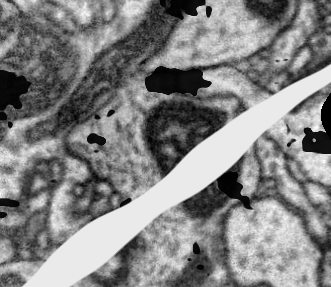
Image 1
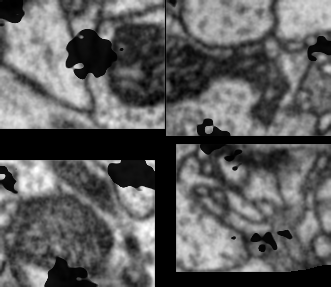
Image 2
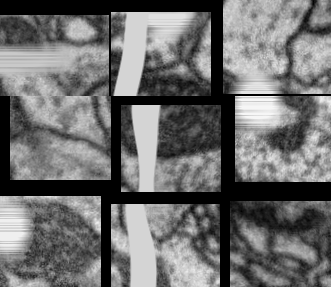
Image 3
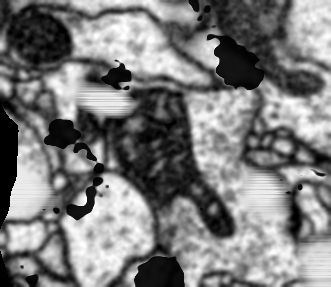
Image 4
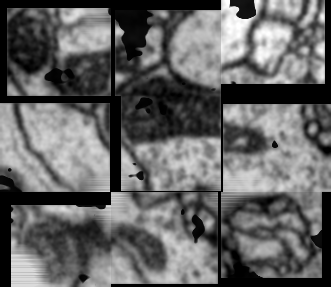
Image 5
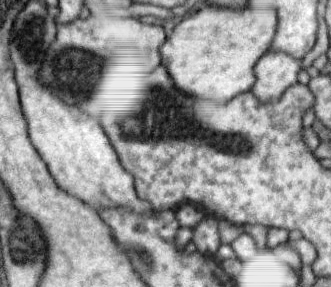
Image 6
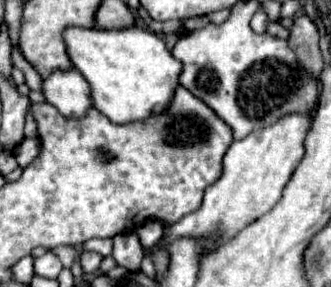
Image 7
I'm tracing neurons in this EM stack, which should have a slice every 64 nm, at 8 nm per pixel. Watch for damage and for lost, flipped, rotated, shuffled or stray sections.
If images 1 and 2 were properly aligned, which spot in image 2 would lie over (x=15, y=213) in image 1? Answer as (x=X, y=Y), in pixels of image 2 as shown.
(x=236, y=228)

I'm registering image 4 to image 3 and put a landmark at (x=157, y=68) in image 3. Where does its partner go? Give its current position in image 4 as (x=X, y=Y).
(x=101, y=148)

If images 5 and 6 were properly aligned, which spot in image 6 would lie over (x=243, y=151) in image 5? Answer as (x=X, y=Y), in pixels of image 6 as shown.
(x=242, y=157)

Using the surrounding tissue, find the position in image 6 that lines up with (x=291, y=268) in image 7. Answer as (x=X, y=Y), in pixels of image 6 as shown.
(x=44, y=256)

